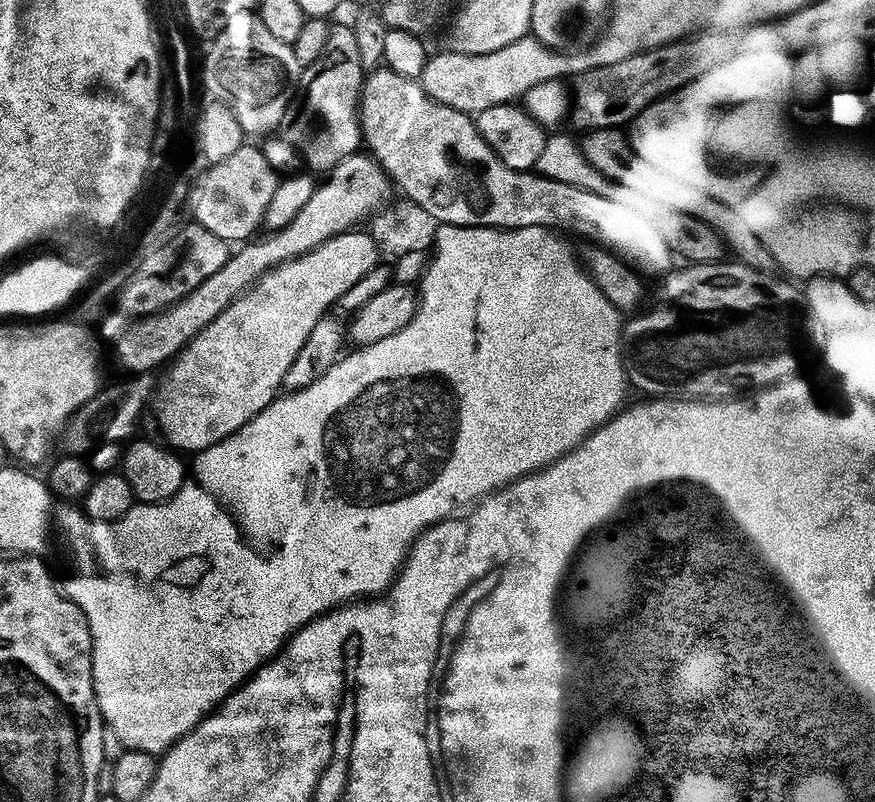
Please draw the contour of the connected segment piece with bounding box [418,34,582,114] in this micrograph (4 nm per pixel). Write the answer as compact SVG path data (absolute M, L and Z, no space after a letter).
M529 34L520 40L510 42L510 46L502 46L502 50L494 50L490 54L466 54L445 50L429 55L424 72L419 76L426 94L439 104L450 106L459 112L475 114L495 104L516 102L529 92L538 82L559 80L569 73L581 71L582 64L576 56L564 57L563 51L547 48L541 40Z

